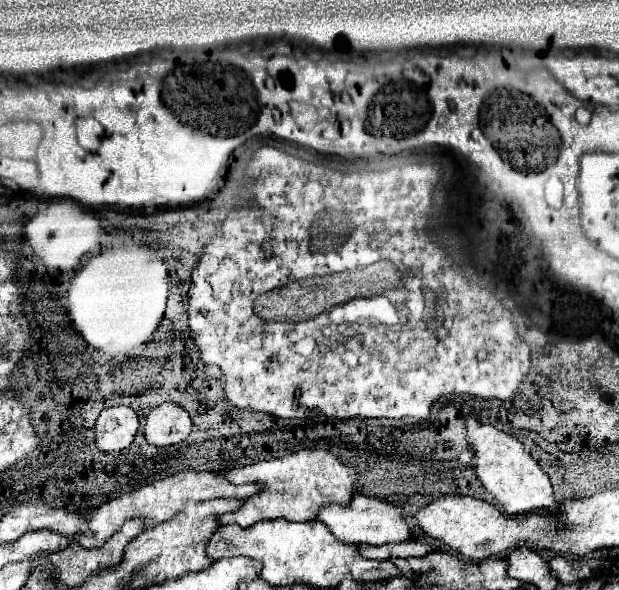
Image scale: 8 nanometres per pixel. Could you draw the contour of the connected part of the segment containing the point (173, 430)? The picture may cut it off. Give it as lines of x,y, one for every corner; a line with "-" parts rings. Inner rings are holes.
165,402
149,412
145,420
143,436
149,444
171,446
185,440
191,434
191,430
193,430
193,422
187,410
173,402

